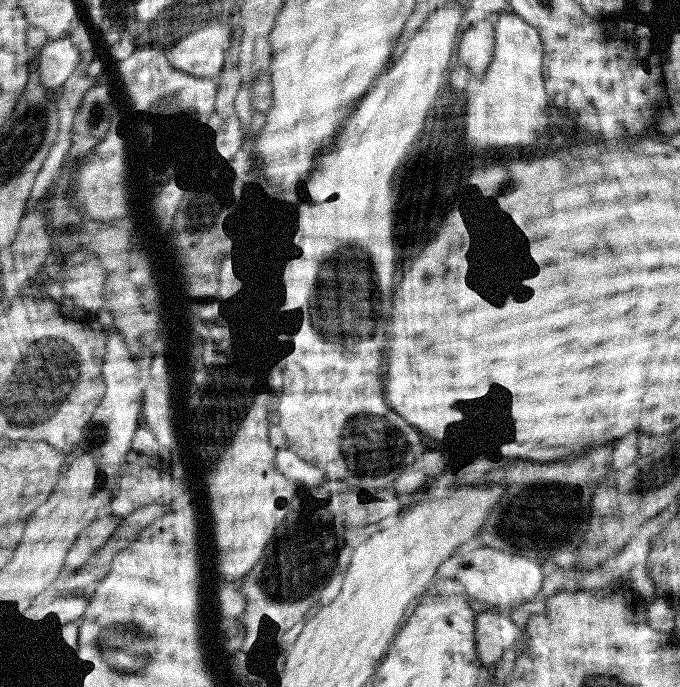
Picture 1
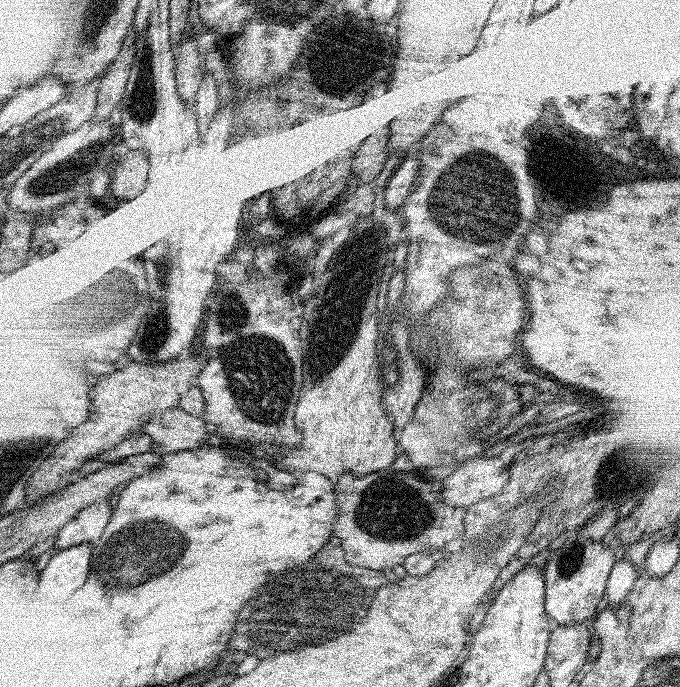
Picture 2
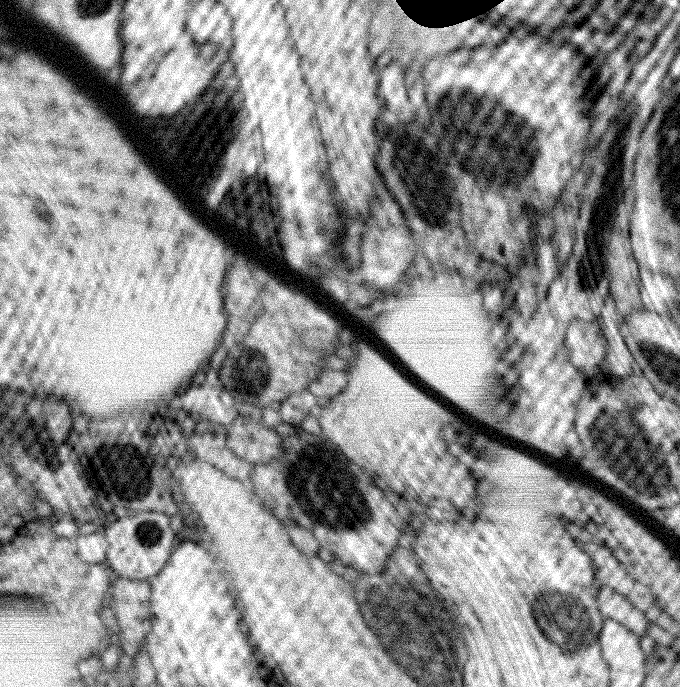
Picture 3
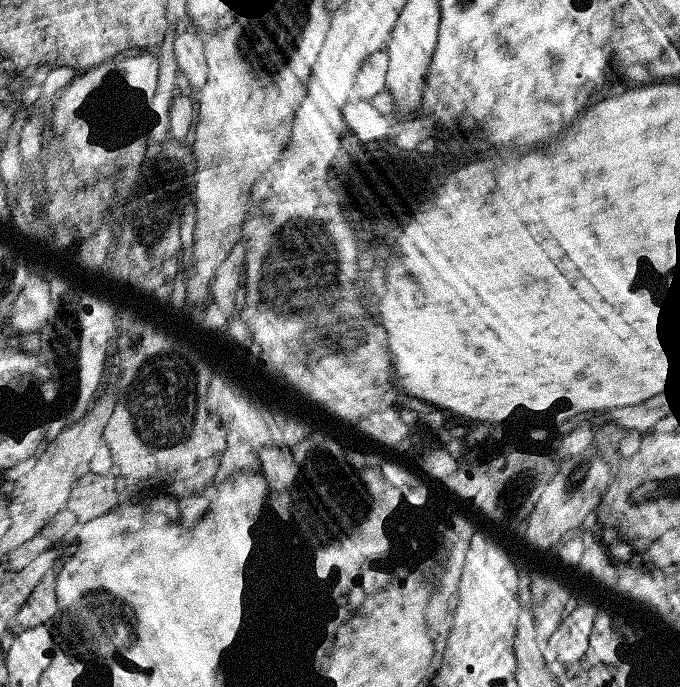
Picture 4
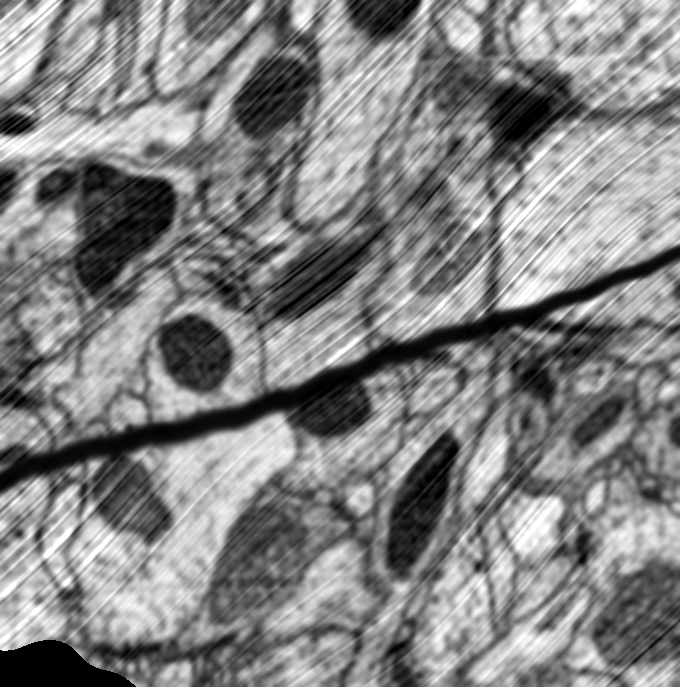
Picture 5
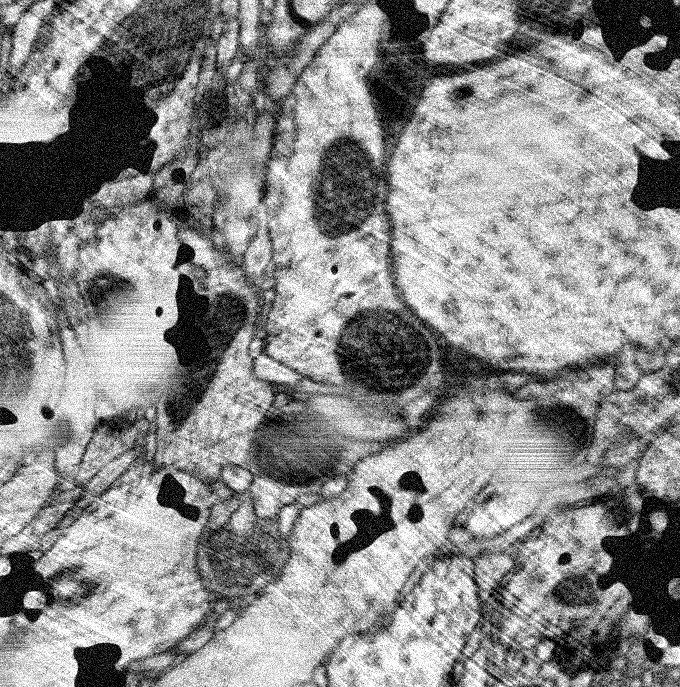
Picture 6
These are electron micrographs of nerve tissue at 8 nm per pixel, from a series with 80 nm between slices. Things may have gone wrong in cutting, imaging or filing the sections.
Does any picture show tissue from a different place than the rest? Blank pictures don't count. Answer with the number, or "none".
none

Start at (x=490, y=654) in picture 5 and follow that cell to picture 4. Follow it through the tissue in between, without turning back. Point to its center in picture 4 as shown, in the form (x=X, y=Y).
(x=569, y=641)

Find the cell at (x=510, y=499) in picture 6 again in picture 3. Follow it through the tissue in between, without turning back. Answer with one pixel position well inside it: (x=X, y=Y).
(x=140, y=549)

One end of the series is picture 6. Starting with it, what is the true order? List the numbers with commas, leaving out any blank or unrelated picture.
6, 1, 3, 2, 4, 5

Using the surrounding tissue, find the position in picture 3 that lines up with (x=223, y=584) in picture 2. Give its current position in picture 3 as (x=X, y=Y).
(x=487, y=633)

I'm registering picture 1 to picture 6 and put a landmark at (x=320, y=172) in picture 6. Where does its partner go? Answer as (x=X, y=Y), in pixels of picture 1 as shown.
(x=320, y=281)

